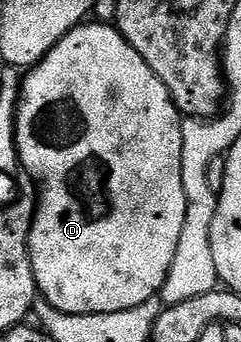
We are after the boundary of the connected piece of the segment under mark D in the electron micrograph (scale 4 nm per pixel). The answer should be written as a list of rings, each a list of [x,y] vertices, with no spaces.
[[[97,20],[75,26],[71,32],[67,32],[67,36],[63,36],[59,44],[47,52],[45,59],[26,74],[29,75],[20,79],[17,95],[17,158],[21,161],[22,171],[41,185],[41,203],[38,206],[36,203],[33,227],[29,230],[29,259],[37,281],[38,295],[59,312],[69,314],[123,312],[160,295],[161,286],[169,275],[171,260],[175,260],[175,248],[179,248],[179,236],[183,236],[183,220],[187,216],[187,196],[183,192],[181,175],[183,116],[171,100],[163,80],[159,80],[159,76],[147,68],[143,56],[139,56],[139,52],[127,44],[116,25],[102,24]]]

